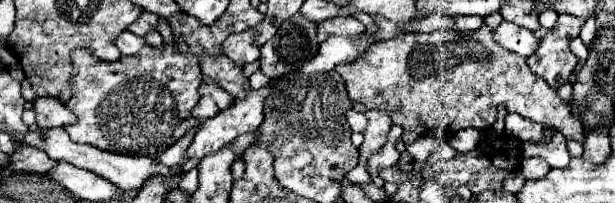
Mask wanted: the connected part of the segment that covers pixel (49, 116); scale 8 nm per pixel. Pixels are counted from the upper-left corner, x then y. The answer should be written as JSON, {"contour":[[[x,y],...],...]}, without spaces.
{"contour":[[[38,96],[32,100],[32,110],[36,112],[36,124],[40,128],[64,128],[74,122],[74,114],[66,110],[62,102],[50,96]]]}

